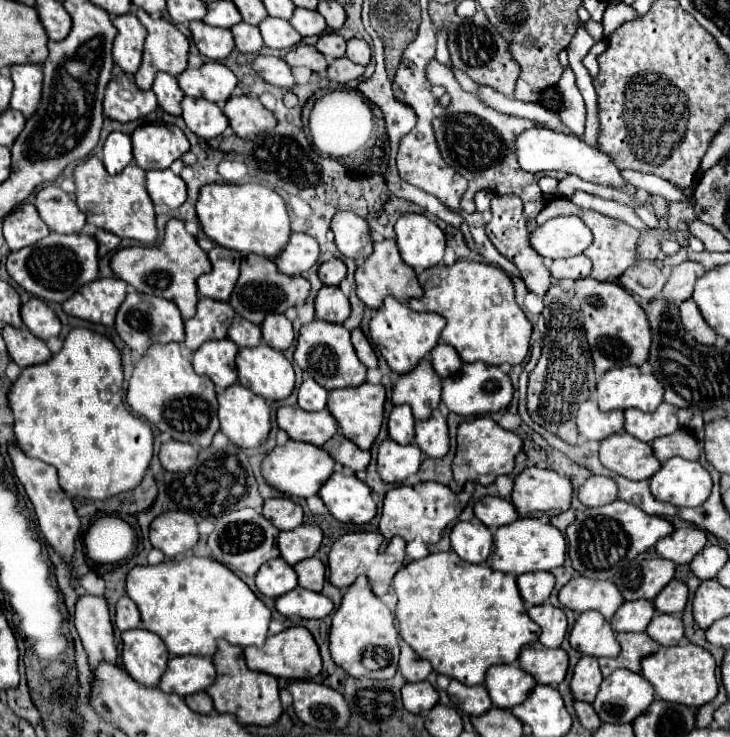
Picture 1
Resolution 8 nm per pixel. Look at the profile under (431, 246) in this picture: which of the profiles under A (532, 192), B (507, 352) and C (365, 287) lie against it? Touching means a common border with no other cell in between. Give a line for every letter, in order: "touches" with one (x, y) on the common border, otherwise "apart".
A: apart
B: touches (429, 267)
C: touches (402, 257)

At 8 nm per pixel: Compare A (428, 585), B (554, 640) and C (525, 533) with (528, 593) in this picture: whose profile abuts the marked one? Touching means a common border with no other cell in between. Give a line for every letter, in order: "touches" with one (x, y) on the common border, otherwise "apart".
A: touches (520, 593)
B: touches (537, 604)
C: touches (533, 571)

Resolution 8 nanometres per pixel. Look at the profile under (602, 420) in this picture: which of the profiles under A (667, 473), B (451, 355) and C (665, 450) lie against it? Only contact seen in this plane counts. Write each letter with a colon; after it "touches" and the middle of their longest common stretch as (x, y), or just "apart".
A: apart
B: apart
C: apart

